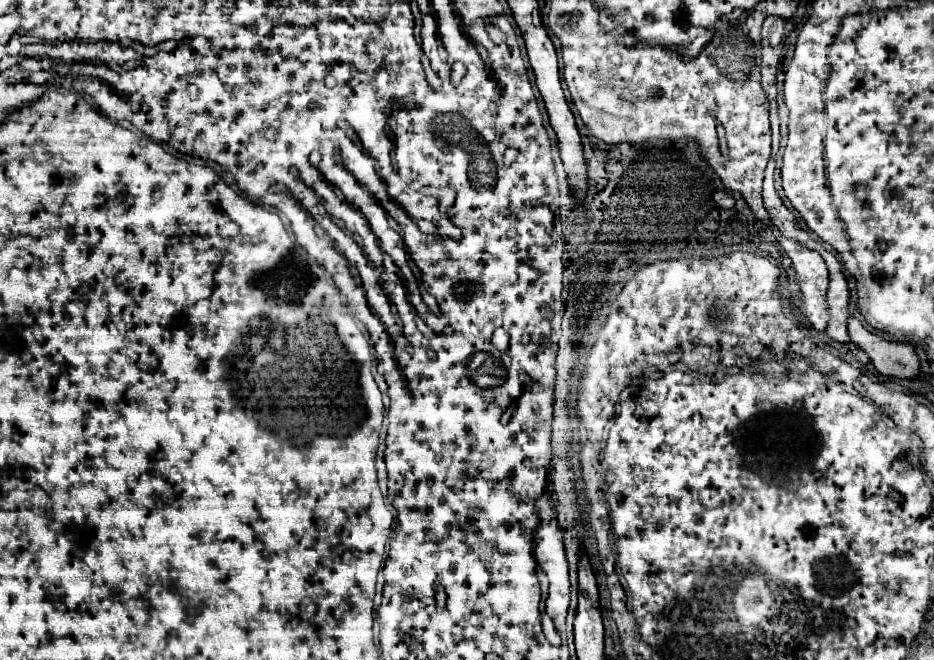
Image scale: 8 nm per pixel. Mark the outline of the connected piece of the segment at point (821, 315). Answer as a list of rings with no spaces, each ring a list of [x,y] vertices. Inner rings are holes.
[[[776,232],[776,240],[782,244],[796,270],[796,284],[802,294],[800,312],[818,330],[824,332],[828,324],[826,314],[826,290],[828,290],[828,270],[818,252],[804,248],[794,240],[786,240]]]

